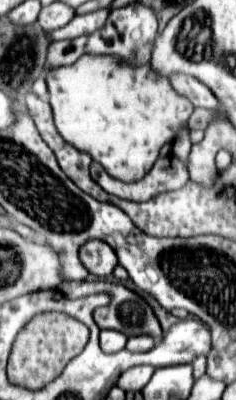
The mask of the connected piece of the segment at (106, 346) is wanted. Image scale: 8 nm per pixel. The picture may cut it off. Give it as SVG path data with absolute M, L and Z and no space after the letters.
M101 330L101 350L103 352L107 352L107 354L119 352L125 348L125 342L127 342L127 336L123 336L121 332Z

